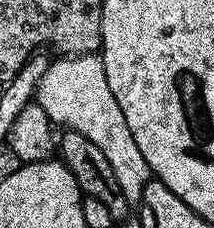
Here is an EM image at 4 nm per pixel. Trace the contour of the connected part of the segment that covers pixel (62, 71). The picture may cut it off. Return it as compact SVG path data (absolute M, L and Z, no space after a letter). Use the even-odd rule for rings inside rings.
M94 53L76 57L56 56L41 77L34 100L45 111L45 115L49 115L52 126L63 125L64 130L77 131L105 151L105 159L109 159L113 175L117 175L121 195L125 195L132 207L138 206L141 191L152 180L153 174L149 163L145 163L145 155L141 155L137 142L129 132L129 123L125 123L125 115L121 107L117 107L117 99L113 99L113 91L109 91L109 79L105 79L102 56Z

